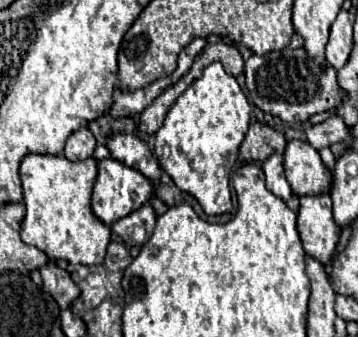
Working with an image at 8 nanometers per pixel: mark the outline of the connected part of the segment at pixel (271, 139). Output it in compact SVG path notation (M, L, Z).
M253 123L239 147L239 159L241 161L265 161L271 157L275 151L285 151L285 135L279 133L277 129L263 125L263 123Z

